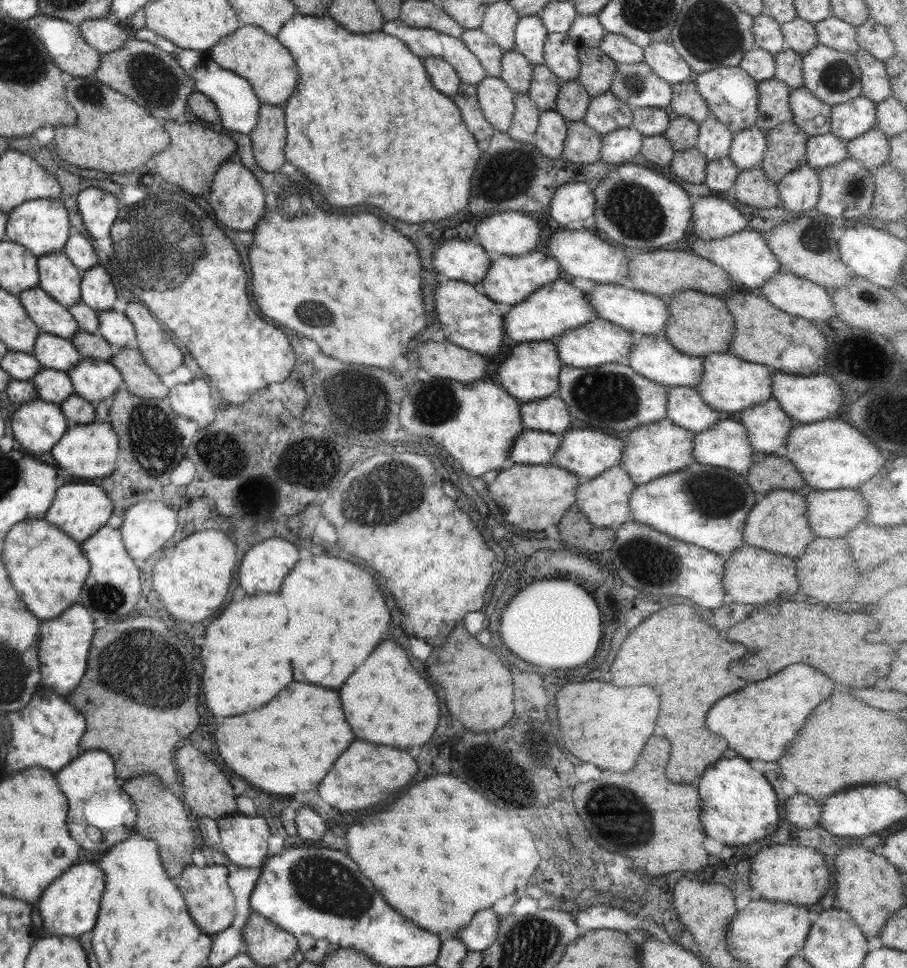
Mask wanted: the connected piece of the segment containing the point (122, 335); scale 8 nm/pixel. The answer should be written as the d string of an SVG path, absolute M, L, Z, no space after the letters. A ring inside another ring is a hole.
M115 308L106 312L97 313L98 331L114 349L133 346L135 343L135 333L131 322Z

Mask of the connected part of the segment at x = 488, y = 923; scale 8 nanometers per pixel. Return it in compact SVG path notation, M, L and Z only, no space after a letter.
M477 910L476 914L463 926L463 930L455 932L453 936L457 937L468 952L482 952L493 942L497 936L499 920L493 910Z

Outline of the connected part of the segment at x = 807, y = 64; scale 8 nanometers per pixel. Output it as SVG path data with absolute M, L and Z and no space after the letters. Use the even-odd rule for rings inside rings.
M817 44L802 56L801 72L803 87L830 108L847 103L860 95L860 70L851 53L840 53L828 46Z

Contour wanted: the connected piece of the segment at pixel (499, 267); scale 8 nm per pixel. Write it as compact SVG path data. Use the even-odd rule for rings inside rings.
M541 249L531 251L525 255L501 255L489 263L489 269L487 269L487 273L481 279L480 284L483 287L483 295L494 302L495 305L513 306L523 302L529 294L532 294L541 286L558 279L560 271L561 268L555 262L555 258L542 252Z

